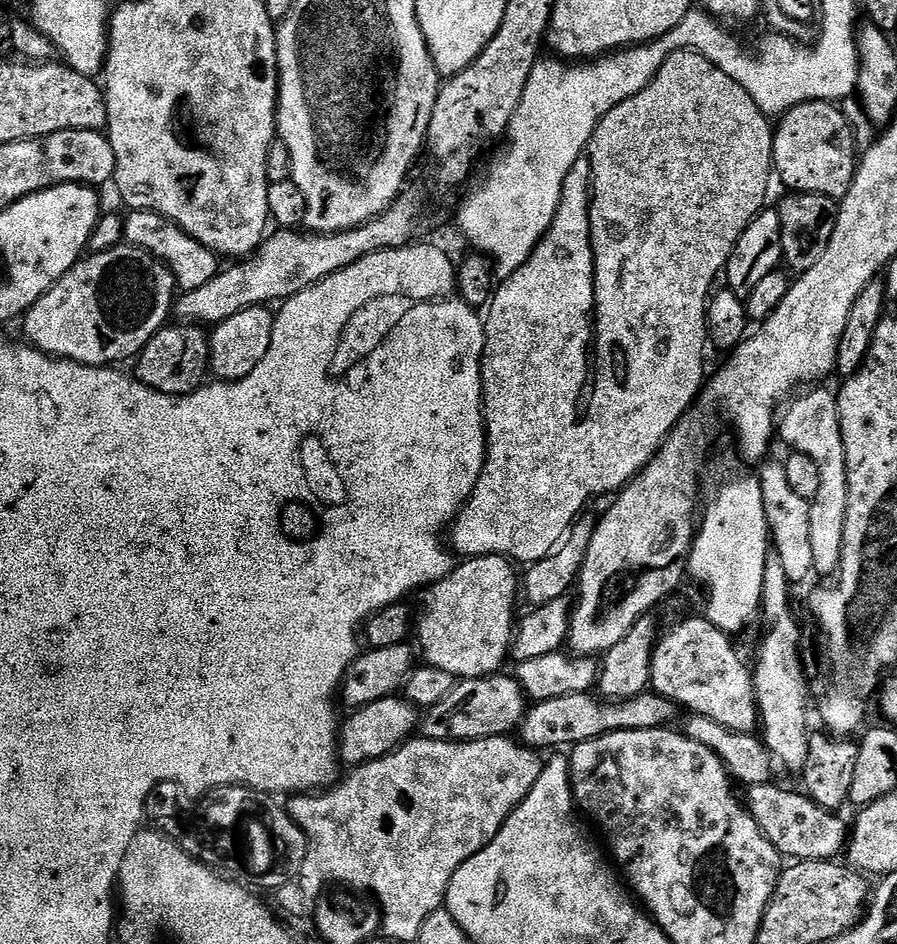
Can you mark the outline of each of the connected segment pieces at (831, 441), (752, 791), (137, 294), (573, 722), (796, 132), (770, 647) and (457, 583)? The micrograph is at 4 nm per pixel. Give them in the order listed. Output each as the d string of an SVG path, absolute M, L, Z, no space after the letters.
M824 386L801 391L779 413L778 436L789 444L792 452L806 454L818 470L820 485L810 502L810 546L814 553L815 571L831 577L839 572L842 558L842 534L846 532L846 502L849 498L848 471L836 396L820 387Z
M776 782L767 784L749 784L746 792L748 792L748 800L746 796L746 807L748 812L754 818L754 822L758 822L758 826L762 830L762 834L776 849L779 850L781 857L787 858L789 861L799 862L801 860L831 860L835 861L836 856L845 851L850 835L850 824L840 817L831 808L823 808L815 804L803 791L791 792L788 788L779 788Z
M125 242L102 254L88 254L81 258L70 271L62 274L52 289L34 302L22 323L28 335L27 343L47 356L58 356L61 360L73 360L79 364L116 366L121 363L119 360L131 361L139 357L150 338L169 323L177 296L176 279L171 270L158 257Z
M651 690L629 700L615 702L605 702L592 692L571 692L562 698L550 698L533 703L524 713L518 736L527 748L568 750L608 732L663 728L673 723L671 720L675 718L676 712L678 713L678 705L673 700L668 700Z
M810 98L801 104L793 104L789 112L779 117L772 133L772 167L778 180L788 187L789 193L822 194L839 202L850 190L852 179L856 177L857 163L856 133L848 125L848 120L837 105L835 108L828 100Z
M772 550L764 557L764 574L760 577L762 594L760 595L759 615L764 616L764 637L760 640L760 649L756 652L756 668L752 672L752 685L756 691L756 710L758 724L762 729L762 741L772 755L773 761L796 774L803 773L806 754L808 753L808 686L804 678L804 666L800 662L800 626L792 613L793 585L788 583L786 570L782 570L782 562L778 554Z
M474 556L465 559L463 562L457 563L449 576L442 578L436 584L423 589L421 596L424 597L420 600L420 612L418 608L418 615L414 620L414 636L417 636L417 638L420 639L420 648L418 644L418 652L422 657L423 663L434 666L438 670L446 670L446 674L455 676L460 680L482 678L483 676L495 676L503 669L500 667L503 666L504 659L506 661L509 659L510 645L514 635L514 625L518 620L518 611L516 612L516 596L518 600L518 572L516 576L515 570L517 571L513 561L506 559L504 556Z

